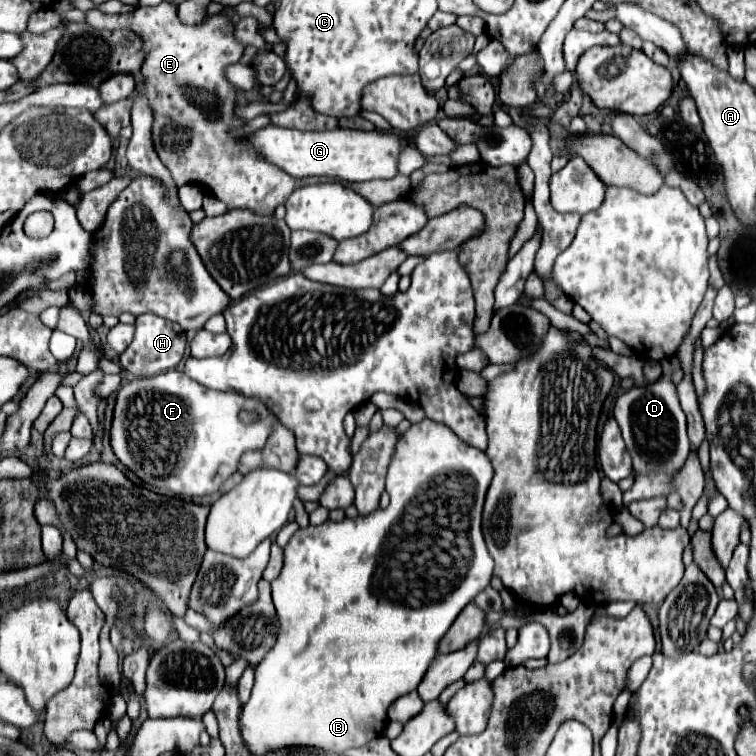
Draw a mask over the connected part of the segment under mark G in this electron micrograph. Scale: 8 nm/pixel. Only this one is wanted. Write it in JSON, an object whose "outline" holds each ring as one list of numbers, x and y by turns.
{"outline":[[267,125,249,137,251,147,269,163,285,171,295,179,303,177,331,177,343,181,371,181,371,179,393,179,397,175,397,155,403,141,395,133,383,131,299,131,277,125]]}

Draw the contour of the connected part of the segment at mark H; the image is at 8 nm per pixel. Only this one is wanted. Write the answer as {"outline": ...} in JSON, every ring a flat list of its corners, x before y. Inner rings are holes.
{"outline":[[147,313,147,315,137,317,135,337,133,337,131,345,121,353,119,363,133,377,153,377,153,375,159,375,159,373,165,373,165,371,177,367,185,355,185,349,187,349,187,335,177,323,157,317,153,313]]}

